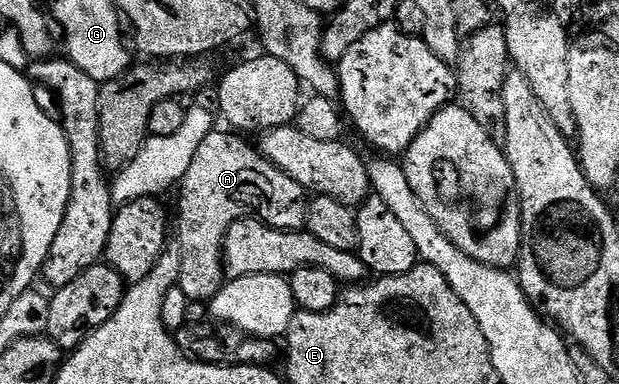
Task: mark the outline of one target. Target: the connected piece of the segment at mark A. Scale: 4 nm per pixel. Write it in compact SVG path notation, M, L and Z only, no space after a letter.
M213 132L205 137L204 142L196 151L196 156L185 172L181 183L182 195L178 198L178 218L176 214L176 248L182 253L180 260L180 276L178 286L184 296L192 302L209 303L216 296L219 283L214 282L216 260L222 256L222 241L226 238L228 228L241 218L258 218L264 224L275 226L278 230L301 230L306 224L306 207L308 192L292 176L280 172L267 158L263 158L257 149L254 150L245 142L245 137L234 132L220 134Z

